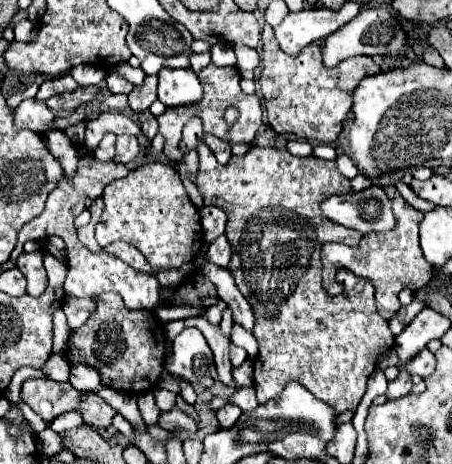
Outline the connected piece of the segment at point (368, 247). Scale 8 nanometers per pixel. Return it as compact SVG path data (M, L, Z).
M385 186L387 196L393 202L393 214L397 220L397 226L391 232L377 232L377 234L365 234L361 244L357 248L349 246L335 246L335 244L323 244L321 260L323 260L323 282L327 292L332 296L339 295L343 288L336 280L337 270L345 268L353 272L359 278L365 278L373 282L379 314L389 320L395 316L395 312L401 308L397 294L403 288L419 290L431 280L433 266L423 258L421 246L419 246L419 220L423 218L419 210L411 208L403 196L395 190L395 186Z

